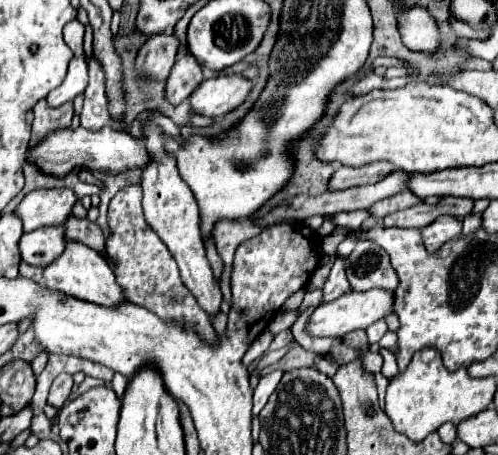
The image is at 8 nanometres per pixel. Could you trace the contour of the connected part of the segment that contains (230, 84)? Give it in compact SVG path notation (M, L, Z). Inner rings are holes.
M225 75L205 79L189 99L195 113L205 117L219 117L245 103L251 89L253 83L243 75Z

